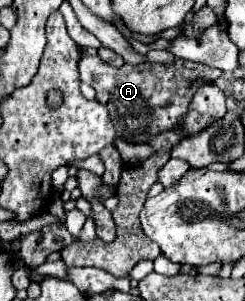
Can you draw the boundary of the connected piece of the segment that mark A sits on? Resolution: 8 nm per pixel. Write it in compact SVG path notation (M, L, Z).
M85 55L79 61L81 81L89 83L97 91L97 101L109 109L115 133L119 139L139 145L149 143L151 137L179 129L187 107L201 85L213 83L223 71L199 65L193 61L175 59L169 65L147 63L147 65L123 65L119 69L103 65L99 57Z

